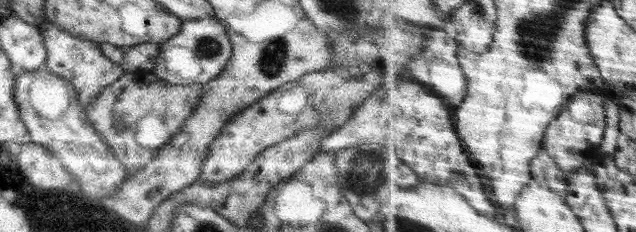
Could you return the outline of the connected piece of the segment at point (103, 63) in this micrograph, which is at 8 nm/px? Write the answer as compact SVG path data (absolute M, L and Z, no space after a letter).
M45 22L40 26L40 30L46 46L46 68L70 81L74 86L74 90L76 90L76 97L82 107L88 106L104 87L122 76L122 66L118 63L113 63L102 54L99 48L100 43L78 39L78 36L66 32L64 28L54 24L54 22Z

